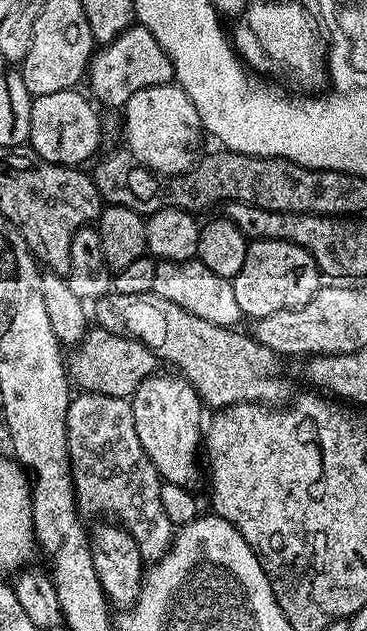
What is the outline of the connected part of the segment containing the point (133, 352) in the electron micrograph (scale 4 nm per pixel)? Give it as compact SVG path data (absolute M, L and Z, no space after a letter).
M93 325L86 330L81 342L72 348L73 356L67 359L67 374L74 388L90 395L106 395L107 397L119 397L129 399L137 392L139 385L147 381L159 367L159 360L150 347L145 347L138 339L128 339L122 335L111 333L107 329Z

